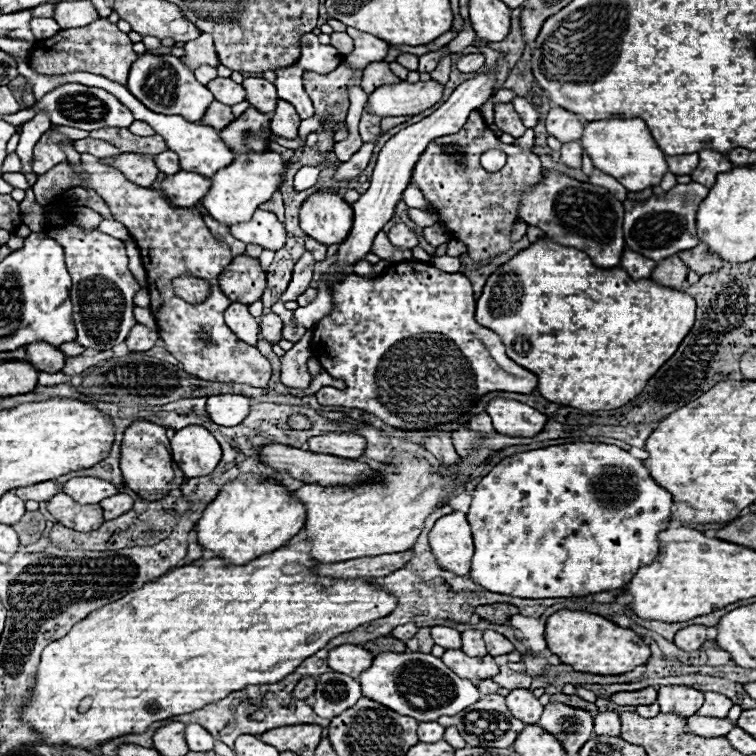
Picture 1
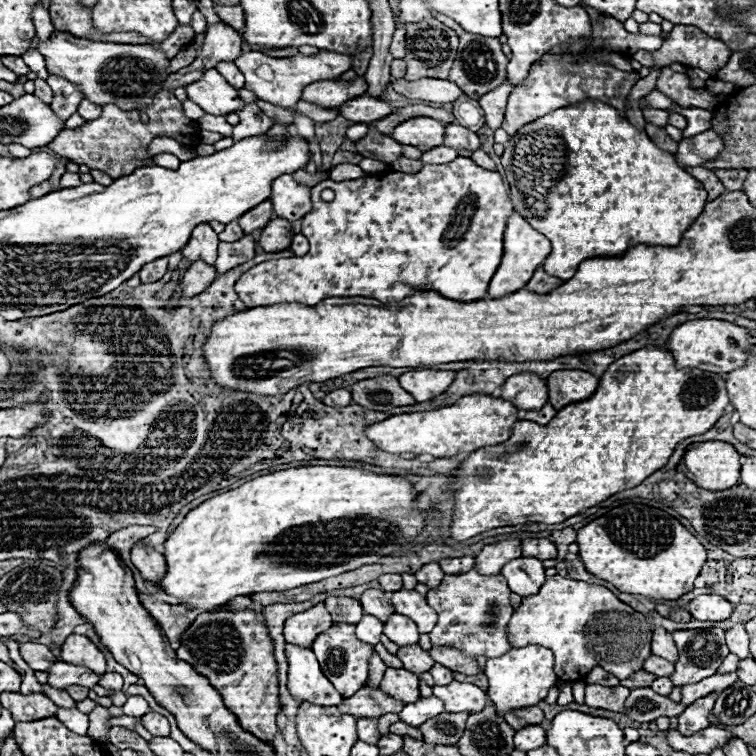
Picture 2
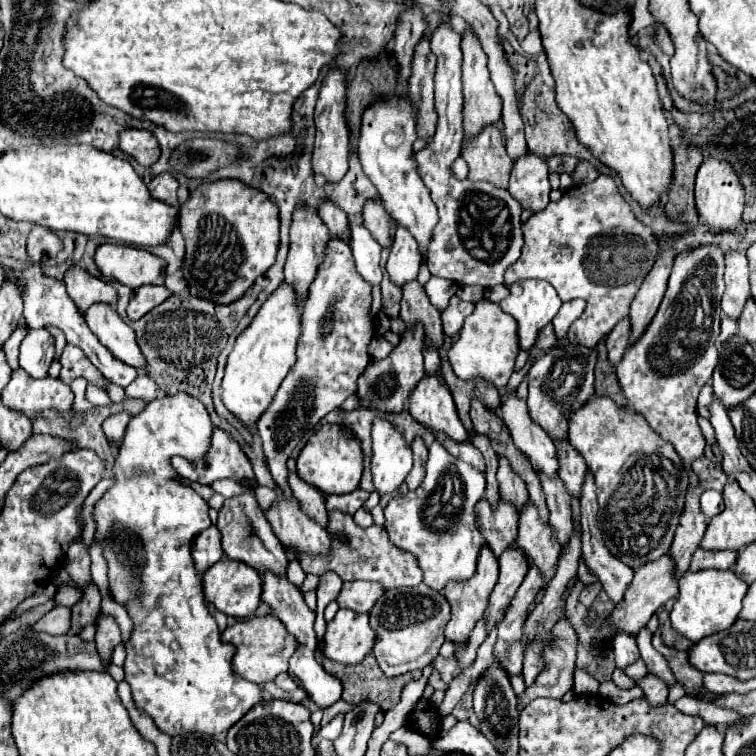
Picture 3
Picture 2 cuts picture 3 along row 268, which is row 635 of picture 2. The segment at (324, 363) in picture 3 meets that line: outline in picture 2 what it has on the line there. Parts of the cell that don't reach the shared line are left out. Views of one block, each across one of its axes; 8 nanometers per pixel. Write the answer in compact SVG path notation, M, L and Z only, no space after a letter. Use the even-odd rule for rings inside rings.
M338 622L332 624L324 634L320 634L314 644L312 650L320 662L320 668L324 672L324 676L334 684L334 688L344 696L350 698L354 696L360 688L366 686L368 680L368 658L372 654L372 646L368 646L366 642L360 642L354 634L356 624L346 624L346 622Z

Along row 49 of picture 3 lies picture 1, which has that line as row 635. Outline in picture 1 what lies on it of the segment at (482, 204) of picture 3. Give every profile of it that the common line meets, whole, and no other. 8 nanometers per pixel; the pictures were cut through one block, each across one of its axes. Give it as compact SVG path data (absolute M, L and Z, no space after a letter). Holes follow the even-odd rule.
M434 626L432 640L434 640L434 644L442 646L444 650L460 648L460 632L454 628L448 628L448 626Z

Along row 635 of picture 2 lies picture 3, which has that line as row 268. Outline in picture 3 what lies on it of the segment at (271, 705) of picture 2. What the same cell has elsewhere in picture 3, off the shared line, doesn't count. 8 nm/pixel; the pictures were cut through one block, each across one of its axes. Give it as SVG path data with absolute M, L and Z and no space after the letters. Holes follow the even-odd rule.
M226 178L196 186L180 208L178 224L186 240L182 272L192 296L230 304L276 260L280 226L276 204L266 194L244 186L244 182Z

